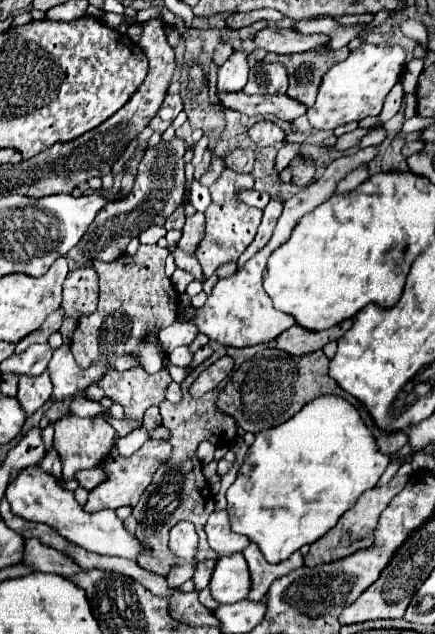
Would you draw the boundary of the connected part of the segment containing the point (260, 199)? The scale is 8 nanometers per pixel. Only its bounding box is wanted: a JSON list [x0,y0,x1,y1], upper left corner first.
[241,191,269,209]

